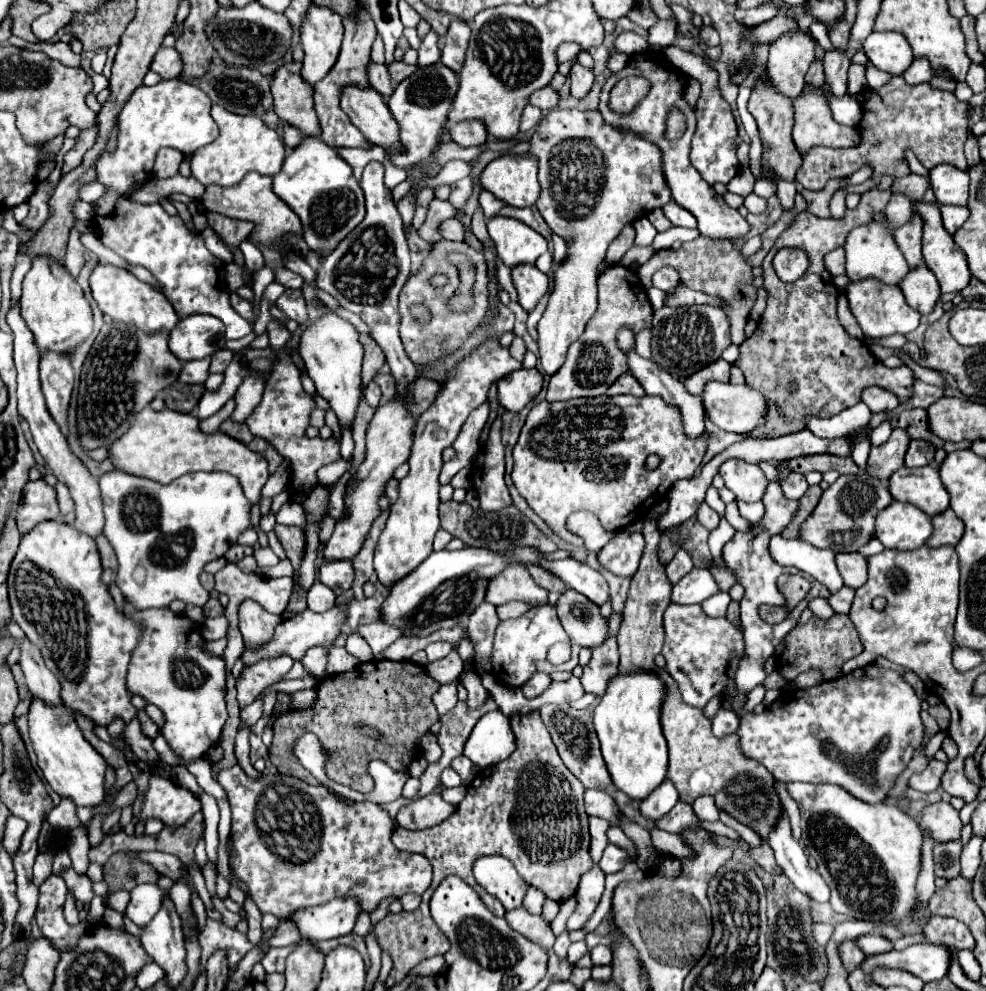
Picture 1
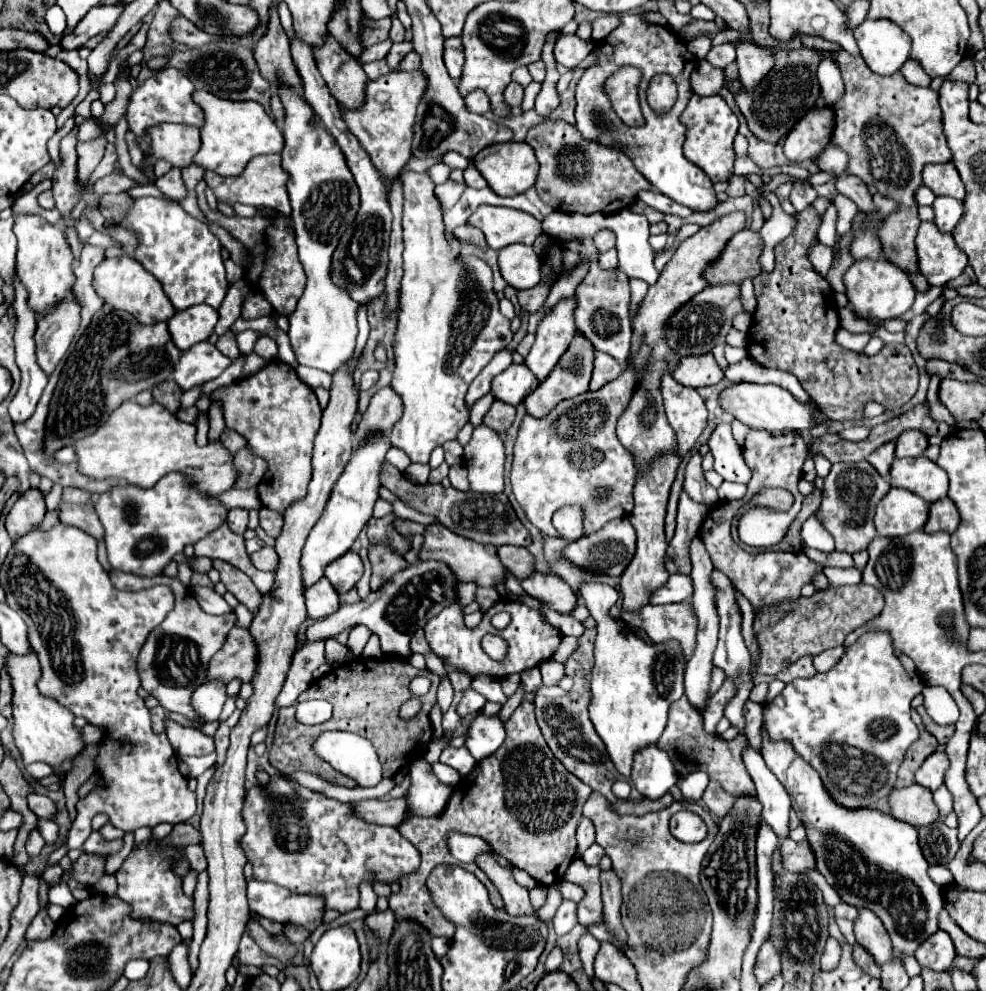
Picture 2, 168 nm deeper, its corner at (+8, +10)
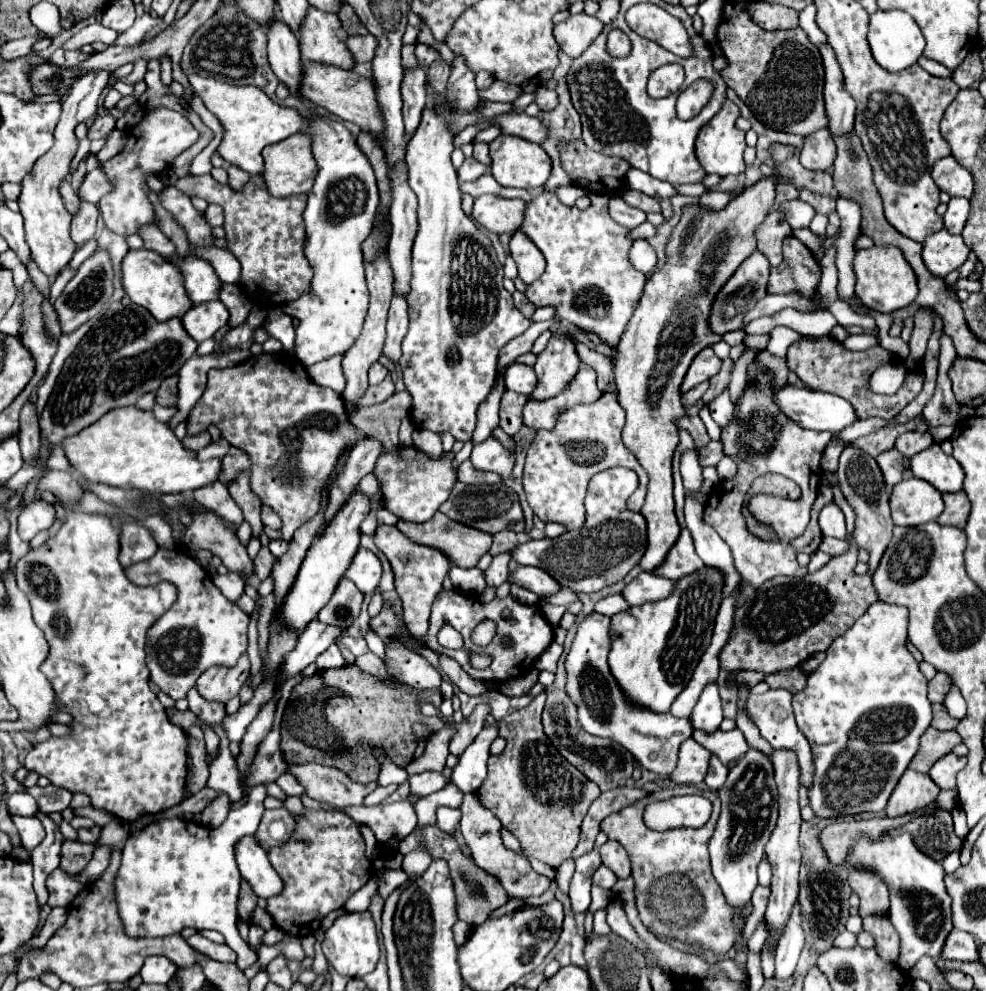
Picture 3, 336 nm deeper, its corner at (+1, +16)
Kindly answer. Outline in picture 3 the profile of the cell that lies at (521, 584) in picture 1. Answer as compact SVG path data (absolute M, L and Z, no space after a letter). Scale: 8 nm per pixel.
M437 512L427 522L407 522L407 520L399 520L397 522L397 528L407 538L411 538L415 544L423 544L423 546L429 546L429 548L439 548L439 552L443 552L453 562L453 566L459 566L459 568L475 568L477 562L481 560L481 556L485 552L489 552L491 540L493 540L491 534L481 532L481 530L475 530L475 528L465 526L465 524L459 524L459 522L447 518L441 512Z

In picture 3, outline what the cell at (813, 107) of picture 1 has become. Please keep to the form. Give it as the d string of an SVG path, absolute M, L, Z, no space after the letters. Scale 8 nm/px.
M827 128L807 136L801 146L801 164L809 170L827 170L835 160L835 142Z

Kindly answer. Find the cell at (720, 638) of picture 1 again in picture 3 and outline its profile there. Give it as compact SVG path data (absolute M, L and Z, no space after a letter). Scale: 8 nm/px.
M613 594L613 596L607 596L607 598L599 600L597 606L595 606L595 612L601 612L605 616L613 616L613 614L623 612L627 608L631 608L631 604L627 604L627 600L623 600L621 594Z

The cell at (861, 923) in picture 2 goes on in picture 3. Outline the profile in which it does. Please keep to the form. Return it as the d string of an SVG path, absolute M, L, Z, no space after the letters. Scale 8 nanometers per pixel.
M851 870L851 890L859 896L859 916L887 916L889 914L889 892L879 876L873 872Z

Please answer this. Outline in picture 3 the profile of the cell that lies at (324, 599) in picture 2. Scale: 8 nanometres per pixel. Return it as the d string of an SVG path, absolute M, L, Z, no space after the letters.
M343 578L339 580L331 600L327 602L327 606L321 608L317 618L325 624L349 626L357 618L361 602L363 602L363 594L357 590L357 586L351 580Z

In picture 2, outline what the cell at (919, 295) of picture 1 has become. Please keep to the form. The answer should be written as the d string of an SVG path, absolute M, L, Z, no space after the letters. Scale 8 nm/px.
M844 48L832 52L832 60L844 78L844 96L834 104L836 126L832 140L848 152L850 174L860 176L864 184L874 186L878 194L898 202L878 228L880 240L890 262L902 270L916 272L914 238L920 226L916 190L922 186L922 168L926 164L950 162L952 158L942 132L938 92L906 82L900 72L892 76L874 74L862 56L852 56Z

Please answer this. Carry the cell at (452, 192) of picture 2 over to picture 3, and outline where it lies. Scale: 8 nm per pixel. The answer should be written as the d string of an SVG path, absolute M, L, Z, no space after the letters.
M467 158L459 168L457 168L457 176L459 176L459 182L471 182L471 180L477 180L479 176L483 176L485 172L485 166L481 162L477 162L475 158Z

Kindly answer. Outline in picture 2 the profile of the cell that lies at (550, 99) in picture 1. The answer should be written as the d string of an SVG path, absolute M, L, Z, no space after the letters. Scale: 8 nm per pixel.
M510 82L508 88L504 90L504 102L512 108L512 106L520 106L522 102L522 96L524 96L524 88L516 82Z

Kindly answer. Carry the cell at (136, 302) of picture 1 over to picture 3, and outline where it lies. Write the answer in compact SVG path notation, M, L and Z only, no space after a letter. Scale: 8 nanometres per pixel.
M129 250L121 262L121 284L123 284L123 290L129 296L129 300L133 304L147 308L159 322L169 320L173 316L181 318L191 308L191 300L185 294L179 268L171 262L167 264L167 260L163 256L159 256L157 252Z

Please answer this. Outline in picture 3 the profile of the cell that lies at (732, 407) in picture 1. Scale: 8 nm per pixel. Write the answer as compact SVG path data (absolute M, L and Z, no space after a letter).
M785 384L785 386L779 386L773 390L773 400L789 420L797 422L801 428L807 428L807 430L827 430L831 434L837 434L845 426L849 426L851 422L857 420L855 410L847 400L827 394L827 392L815 392L809 388L797 388L797 386Z

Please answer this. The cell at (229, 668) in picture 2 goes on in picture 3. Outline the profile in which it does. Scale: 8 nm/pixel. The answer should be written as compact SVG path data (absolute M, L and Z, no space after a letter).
M245 654L231 668L215 666L215 668L209 668L207 672L203 672L197 680L197 690L207 700L227 702L229 698L239 694L239 690L247 682L247 678L249 678L249 658Z

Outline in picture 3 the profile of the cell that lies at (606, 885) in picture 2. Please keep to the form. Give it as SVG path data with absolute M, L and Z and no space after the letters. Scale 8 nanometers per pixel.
M607 840L607 844L601 846L601 860L603 864L615 872L617 878L629 878L631 874L631 864L629 864L629 856L627 852L621 848L621 844Z

